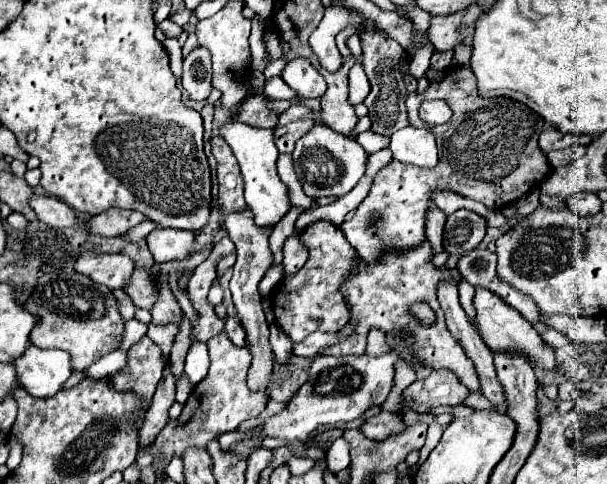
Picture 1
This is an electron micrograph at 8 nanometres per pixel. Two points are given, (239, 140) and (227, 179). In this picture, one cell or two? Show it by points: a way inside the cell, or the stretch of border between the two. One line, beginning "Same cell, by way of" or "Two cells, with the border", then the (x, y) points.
Two cells, with the border (221, 136), (232, 148), (240, 165), (245, 182), (244, 198), (247, 209)

